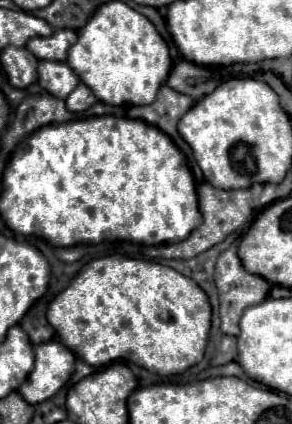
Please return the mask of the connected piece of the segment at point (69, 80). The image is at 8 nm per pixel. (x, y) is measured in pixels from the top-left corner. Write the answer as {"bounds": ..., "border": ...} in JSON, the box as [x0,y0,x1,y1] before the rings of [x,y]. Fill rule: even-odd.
{"bounds":[38,61,80,99],"border":[[[40,61],[38,75],[40,87],[58,99],[66,99],[68,93],[72,93],[72,89],[80,83],[76,73],[62,61]]]}

